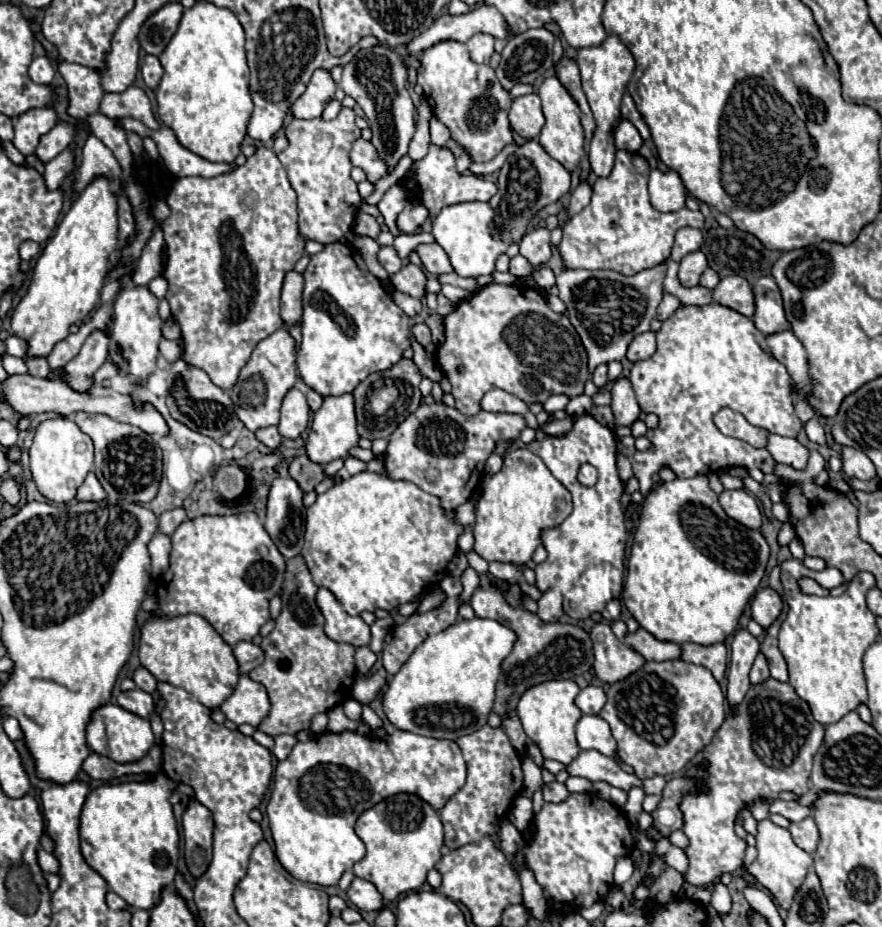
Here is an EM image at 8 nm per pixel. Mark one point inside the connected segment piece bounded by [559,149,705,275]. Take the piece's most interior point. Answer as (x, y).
(620, 230)

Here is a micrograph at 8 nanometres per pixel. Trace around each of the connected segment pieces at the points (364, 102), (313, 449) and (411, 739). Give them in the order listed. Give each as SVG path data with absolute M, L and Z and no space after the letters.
M375 45L371 49L361 49L345 67L341 77L341 89L351 95L361 109L367 115L369 127L373 131L371 143L379 151L381 159L389 165L389 169L395 169L397 161L407 155L407 145L415 133L415 105L411 101L411 95L405 87L407 83L407 67L399 59L399 55L385 47Z
M347 393L339 397L325 397L323 407L313 415L311 431L305 441L307 457L317 465L325 465L333 459L347 457L347 453L353 447L357 447L357 443L359 443L359 435L357 435L357 419L353 409L353 395Z
M395 729L391 731L387 737L369 737L369 735L359 735L357 731L341 731L341 733L323 733L323 735L317 735L305 743L297 743L293 747L293 751L289 753L287 759L279 761L277 767L275 767L275 777L273 777L273 793L271 793L271 799L267 803L267 817L269 817L269 825L271 825L271 833L273 833L273 841L275 841L275 855L279 859L279 863L299 881L305 881L305 883L315 883L315 885L337 885L341 875L351 869L357 861L361 861L365 857L365 843L357 837L355 833L355 821L357 817L371 809L373 805L377 805L379 801L383 801L385 797L391 797L391 795L397 795L397 793L413 793L413 795L419 795L423 801L427 801L435 811L439 811L465 783L465 777L467 777L467 767L465 767L465 759L463 759L463 753L459 749L459 745L455 741L447 741L447 739L431 739L431 737L421 737L421 735L415 735L415 733L409 733L409 731L401 731L401 729Z

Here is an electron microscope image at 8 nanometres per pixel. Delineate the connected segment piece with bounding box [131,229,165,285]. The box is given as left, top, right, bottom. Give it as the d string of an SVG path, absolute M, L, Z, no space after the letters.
M155 229L155 235L149 239L147 247L143 249L143 255L137 261L135 273L131 275L135 285L147 285L151 279L159 277L165 267L165 241L163 231Z

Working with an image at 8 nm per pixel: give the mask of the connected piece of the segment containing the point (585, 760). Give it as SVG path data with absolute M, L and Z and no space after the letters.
M581 751L569 765L567 765L569 775L577 775L589 781L607 781L613 787L629 791L631 787L641 787L641 779L637 775L625 773L615 759L599 755L597 751Z

